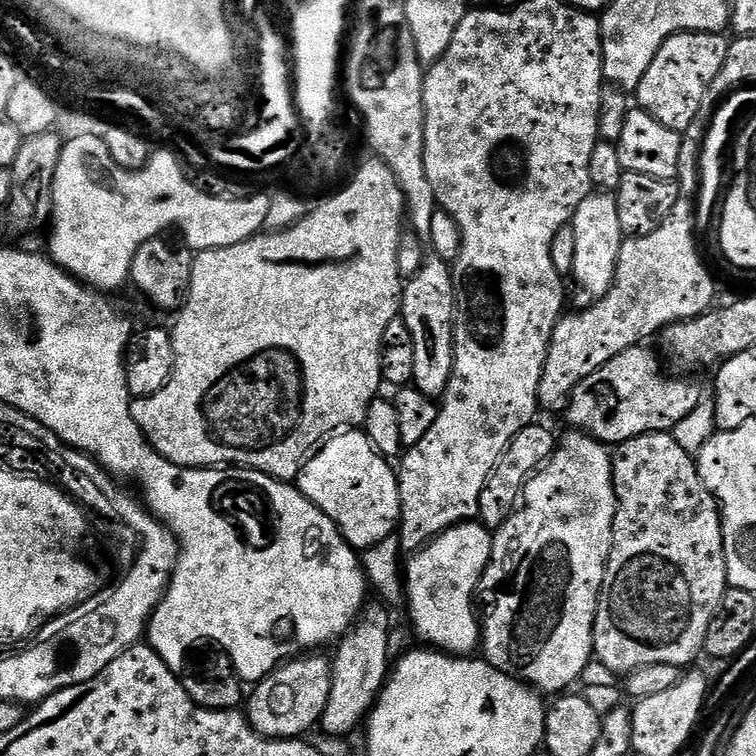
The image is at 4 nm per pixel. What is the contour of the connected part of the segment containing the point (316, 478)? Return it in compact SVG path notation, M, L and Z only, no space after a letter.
M344 430L325 439L318 450L304 461L304 469L298 477L301 494L316 508L323 510L338 526L344 541L357 550L363 550L382 542L397 531L400 522L400 482L398 472L381 456L363 430Z

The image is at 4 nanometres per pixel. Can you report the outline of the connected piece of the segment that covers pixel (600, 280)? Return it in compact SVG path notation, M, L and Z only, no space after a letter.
M592 190L572 216L574 230L574 270L571 279L585 292L588 298L598 298L607 291L616 276L618 254L625 242L622 222L618 222L618 202L608 190Z

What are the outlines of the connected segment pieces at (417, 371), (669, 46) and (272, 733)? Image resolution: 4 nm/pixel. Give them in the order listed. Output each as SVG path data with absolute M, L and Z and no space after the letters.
M428 254L420 261L415 276L403 285L400 316L410 326L414 338L414 386L433 398L444 395L454 364L452 326L456 318L456 300L452 297L452 274L449 261Z
M676 32L654 54L650 70L642 74L642 82L636 87L634 100L643 111L648 112L662 126L684 134L698 118L698 106L710 90L710 82L718 78L718 70L726 62L729 37L719 32Z
M301 654L287 662L259 681L256 688L251 689L246 700L246 715L252 728L258 734L268 736L272 740L291 740L303 737L313 727L326 710L326 702L330 698L330 682L332 666L327 655Z

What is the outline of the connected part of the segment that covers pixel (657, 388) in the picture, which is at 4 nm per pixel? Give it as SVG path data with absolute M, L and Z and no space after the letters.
M637 346L630 350L622 350L618 358L610 358L606 366L594 370L590 378L582 378L578 386L572 392L571 398L566 405L568 420L573 429L588 433L595 440L599 440L605 446L615 446L630 442L630 438L650 434L651 432L671 433L698 406L702 399L702 393L691 384L688 378L676 378L680 380L668 380L669 373L662 367L662 360L655 351L648 346Z

